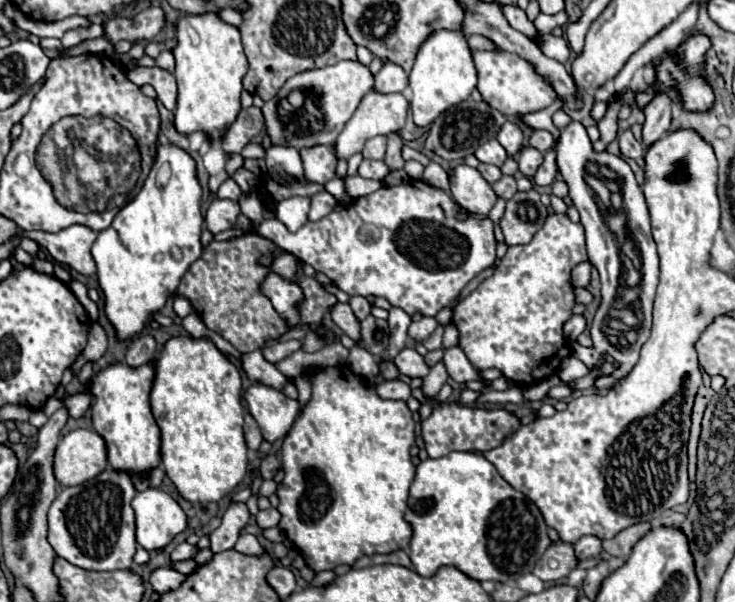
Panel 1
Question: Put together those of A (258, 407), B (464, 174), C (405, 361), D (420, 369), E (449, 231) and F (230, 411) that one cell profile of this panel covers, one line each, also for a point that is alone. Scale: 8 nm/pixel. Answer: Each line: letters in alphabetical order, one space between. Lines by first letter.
A
B
C D
E
F

